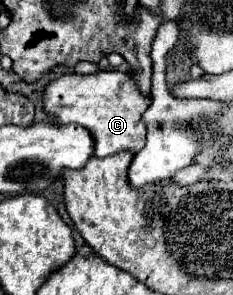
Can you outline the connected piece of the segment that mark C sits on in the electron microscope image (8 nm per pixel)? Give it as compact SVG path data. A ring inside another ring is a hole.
M103 70L89 76L65 74L57 80L49 82L43 94L45 112L55 118L59 124L81 124L95 136L95 156L105 158L123 150L139 152L145 144L147 126L143 122L143 112L151 104L151 96L143 94L135 82L131 72L127 70Z

